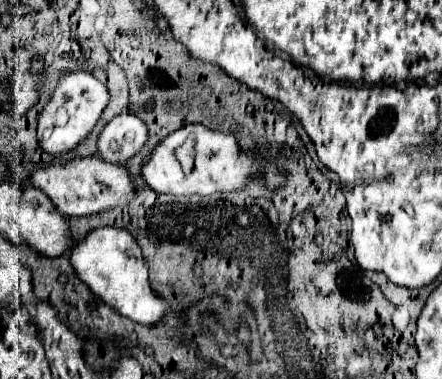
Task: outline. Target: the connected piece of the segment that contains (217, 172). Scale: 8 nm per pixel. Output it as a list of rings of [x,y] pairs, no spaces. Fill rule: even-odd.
[[[192,123],[170,137],[166,137],[146,161],[140,179],[144,179],[156,193],[170,193],[170,195],[212,195],[218,191],[242,191],[252,181],[264,181],[268,191],[278,191],[286,185],[286,169],[268,163],[262,163],[254,169],[254,151],[240,149],[234,133],[230,131],[214,131],[204,127],[202,123]],[[188,135],[196,135],[196,157],[192,167],[182,167],[176,157],[176,149],[186,141]]]

